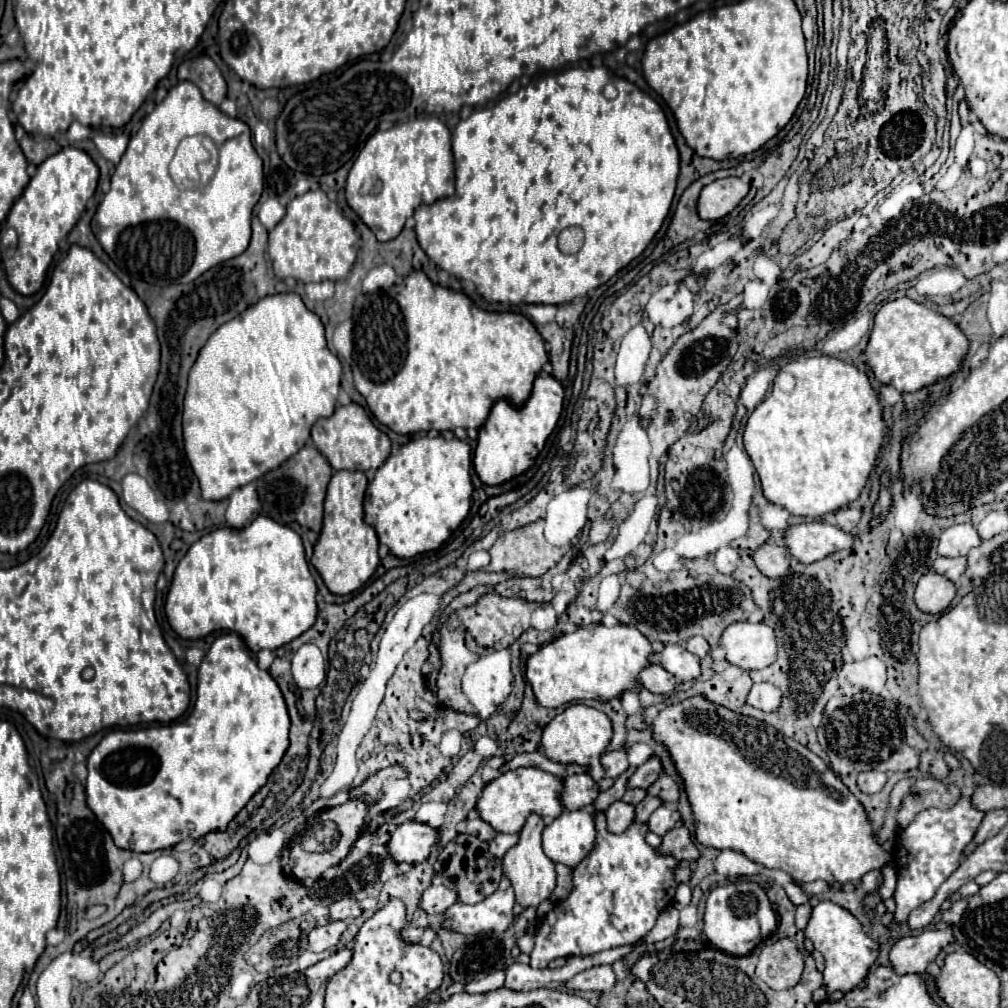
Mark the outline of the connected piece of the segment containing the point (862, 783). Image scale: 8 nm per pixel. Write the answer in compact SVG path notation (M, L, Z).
M878 770L860 772L860 776L858 776L858 788L864 794L874 794L874 792L880 792L884 788L886 780L888 780L888 776L884 772L878 772Z

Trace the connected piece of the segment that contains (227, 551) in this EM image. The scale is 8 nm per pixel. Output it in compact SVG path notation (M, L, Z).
M258 516L244 528L218 528L194 542L176 566L166 596L166 618L178 636L198 640L216 630L236 632L254 654L292 642L314 624L316 614L316 582L306 562L302 538L292 528L266 516Z

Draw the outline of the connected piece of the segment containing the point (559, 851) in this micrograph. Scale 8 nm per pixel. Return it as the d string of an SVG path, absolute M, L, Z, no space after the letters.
M564 810L546 824L542 834L544 854L568 868L578 866L596 848L596 826L588 810Z

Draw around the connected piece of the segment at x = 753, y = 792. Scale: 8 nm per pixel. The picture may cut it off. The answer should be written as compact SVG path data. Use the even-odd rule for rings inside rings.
M696 696L664 708L654 722L654 738L664 742L684 780L694 812L696 838L704 846L744 852L766 868L786 872L796 884L824 880L830 886L858 886L862 876L888 862L860 800L822 758L800 742L782 736L766 722L740 716Z

